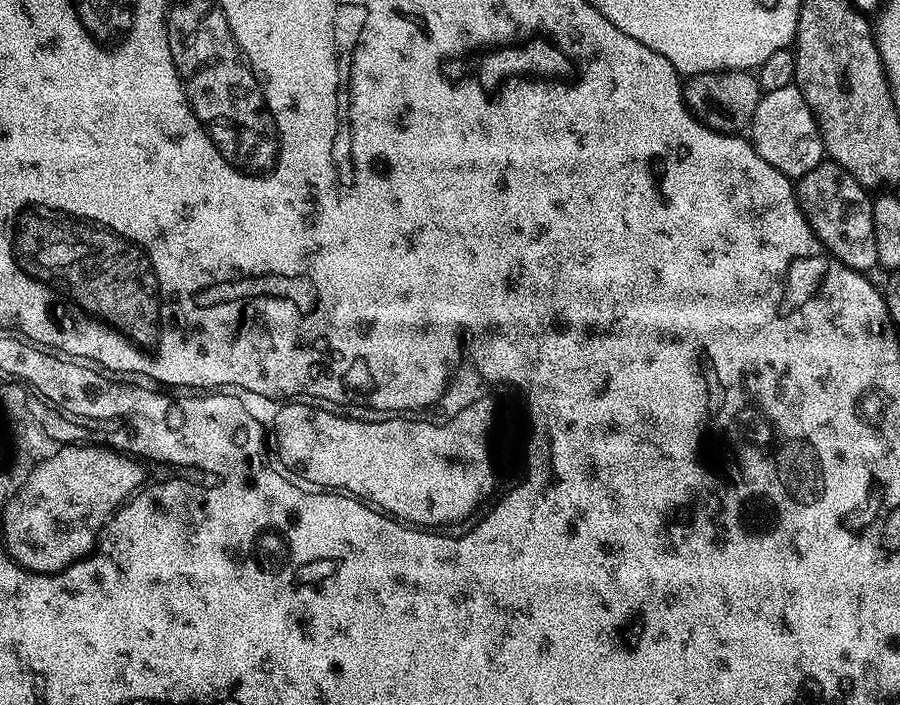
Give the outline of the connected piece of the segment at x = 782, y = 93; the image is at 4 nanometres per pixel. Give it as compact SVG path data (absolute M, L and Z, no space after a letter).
M795 83L782 86L782 90L770 90L761 95L752 115L751 132L750 143L758 155L766 158L766 162L770 162L774 170L789 178L806 175L825 159L824 143L816 125L816 116Z

